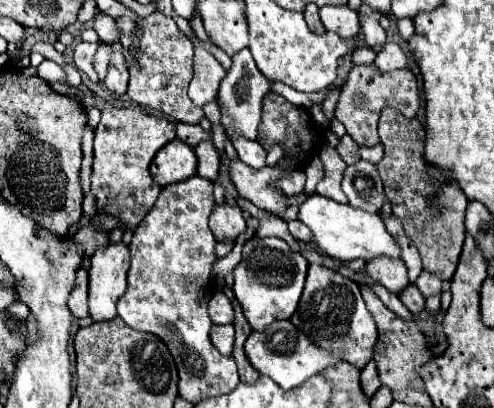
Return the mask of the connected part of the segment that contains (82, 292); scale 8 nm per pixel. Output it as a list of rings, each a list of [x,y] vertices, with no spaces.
[[[82,268],[76,272],[76,286],[72,290],[72,298],[68,298],[68,308],[74,318],[86,318],[88,312],[88,272]]]

